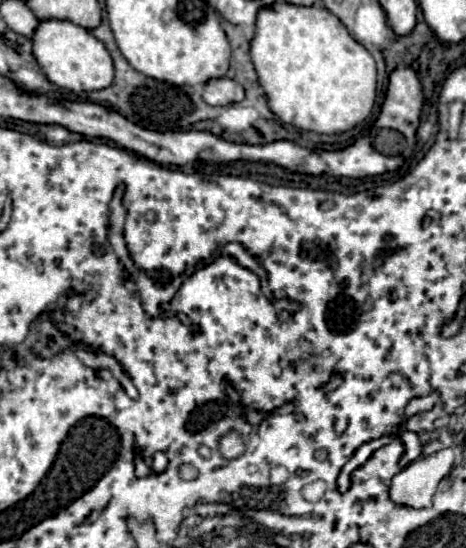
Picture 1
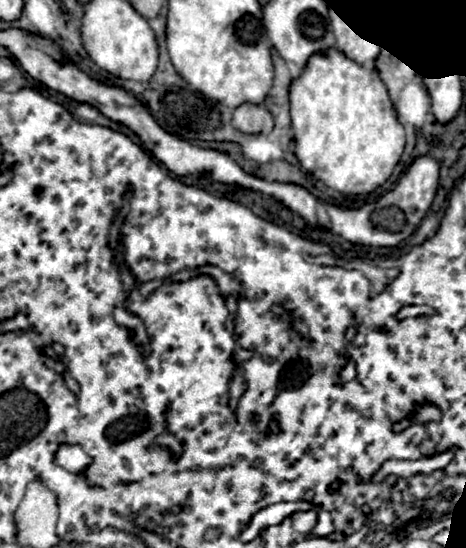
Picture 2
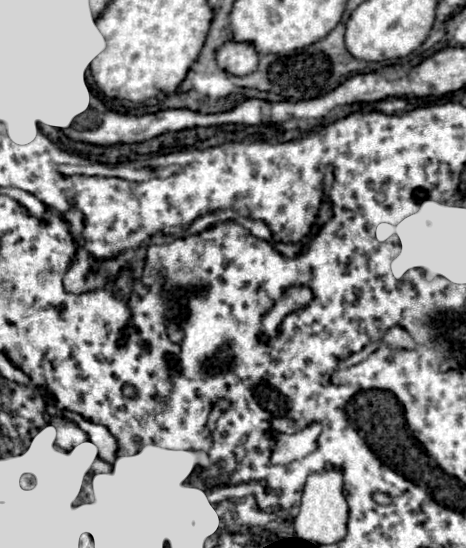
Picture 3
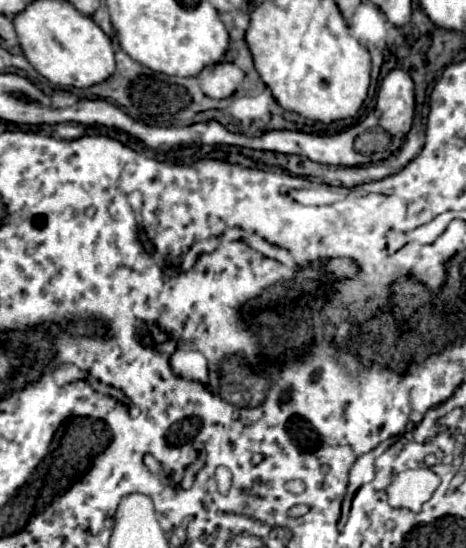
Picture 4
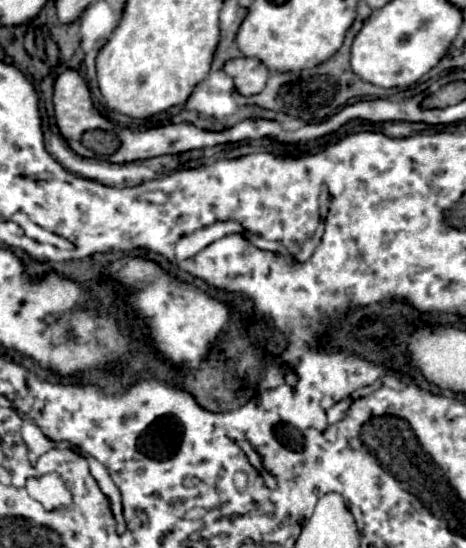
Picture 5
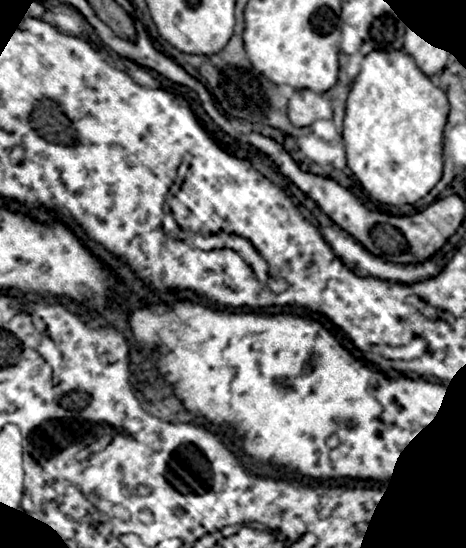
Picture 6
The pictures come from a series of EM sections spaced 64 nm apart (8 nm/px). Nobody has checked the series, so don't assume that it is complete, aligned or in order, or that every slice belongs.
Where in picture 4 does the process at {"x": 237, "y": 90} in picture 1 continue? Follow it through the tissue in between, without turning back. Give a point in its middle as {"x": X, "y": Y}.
{"x": 220, "y": 80}

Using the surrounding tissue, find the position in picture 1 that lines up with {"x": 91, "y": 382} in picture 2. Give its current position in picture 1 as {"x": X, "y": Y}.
{"x": 149, "y": 388}

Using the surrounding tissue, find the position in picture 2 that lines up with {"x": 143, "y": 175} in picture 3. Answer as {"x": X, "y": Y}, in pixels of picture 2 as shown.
{"x": 308, "y": 255}

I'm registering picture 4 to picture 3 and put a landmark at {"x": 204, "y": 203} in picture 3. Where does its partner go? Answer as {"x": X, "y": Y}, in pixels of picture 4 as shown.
{"x": 256, "y": 229}

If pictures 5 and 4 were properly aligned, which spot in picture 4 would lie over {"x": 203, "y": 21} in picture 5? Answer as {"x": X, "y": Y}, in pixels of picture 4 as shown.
{"x": 262, "y": 21}

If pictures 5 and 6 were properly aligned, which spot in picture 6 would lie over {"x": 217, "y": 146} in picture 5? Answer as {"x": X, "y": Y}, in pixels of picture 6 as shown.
{"x": 294, "y": 188}

